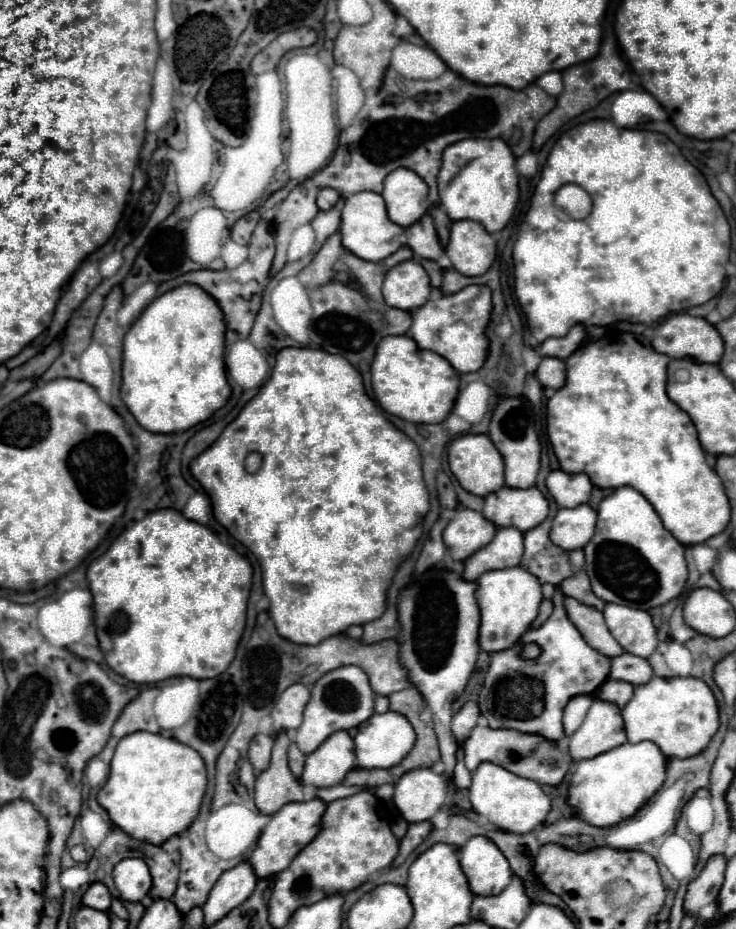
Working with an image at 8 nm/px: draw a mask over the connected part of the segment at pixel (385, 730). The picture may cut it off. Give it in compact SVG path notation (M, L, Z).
M386 711L382 715L374 713L368 721L364 721L358 727L358 733L354 737L356 765L362 769L390 769L408 755L414 741L416 741L414 727L402 713L396 713L396 711Z

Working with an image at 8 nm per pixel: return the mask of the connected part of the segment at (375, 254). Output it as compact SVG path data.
M362 191L362 193L354 193L346 199L346 205L342 209L340 233L342 233L342 245L348 251L352 251L354 255L358 255L360 259L366 259L366 261L382 261L400 249L404 229L388 219L386 205L384 205L380 193Z

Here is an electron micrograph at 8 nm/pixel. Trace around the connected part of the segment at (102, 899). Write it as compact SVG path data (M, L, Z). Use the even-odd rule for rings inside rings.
M92 883L88 887L88 891L84 893L84 897L82 897L82 903L86 907L98 909L98 911L108 911L110 901L112 901L112 895L110 895L110 891L108 891L108 887L104 883Z

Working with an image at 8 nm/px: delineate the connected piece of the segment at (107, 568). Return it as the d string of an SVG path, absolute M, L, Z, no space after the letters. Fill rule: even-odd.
M176 509L152 511L144 519L136 521L130 529L126 529L110 545L110 549L102 557L92 561L86 575L88 575L90 591L94 595L96 627L104 629L114 643L114 655L116 655L118 663L110 665L110 667L118 675L122 675L122 677L126 677L128 681L134 681L134 683L158 683L158 681L164 681L168 677L182 677L182 675L188 675L188 677L194 677L194 679L212 679L212 677L218 677L220 673L224 673L228 669L228 665L232 663L232 659L236 655L238 641L240 641L240 637L244 633L244 627L246 627L246 599L248 599L250 583L252 583L252 565L246 561L246 557L238 555L232 547L224 545L218 539L218 535L214 531L210 531L206 525L200 525L196 521L186 519Z

